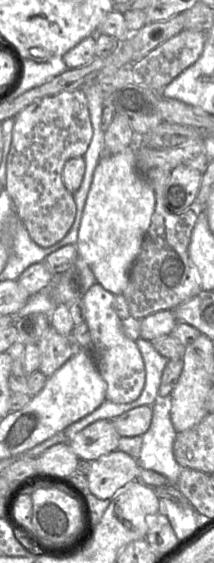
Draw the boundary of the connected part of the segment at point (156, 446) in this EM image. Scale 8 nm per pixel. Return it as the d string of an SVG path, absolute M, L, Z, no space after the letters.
M158 397L152 405L152 423L143 434L138 463L141 467L164 475L177 484L183 467L174 456L174 442L178 432L171 420L171 397Z

